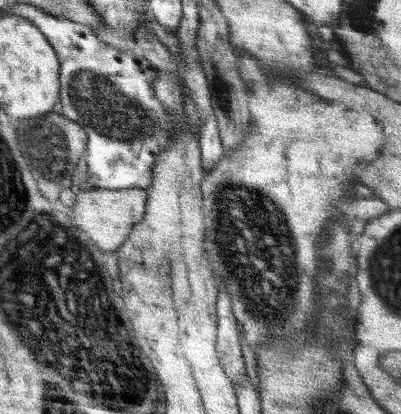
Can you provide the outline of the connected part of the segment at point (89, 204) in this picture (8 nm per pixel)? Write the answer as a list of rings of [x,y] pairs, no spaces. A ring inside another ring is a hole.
[[[87,188],[76,196],[71,207],[70,222],[84,232],[96,247],[106,252],[114,252],[128,239],[129,233],[140,224],[145,215],[146,191],[141,188],[98,189]]]

